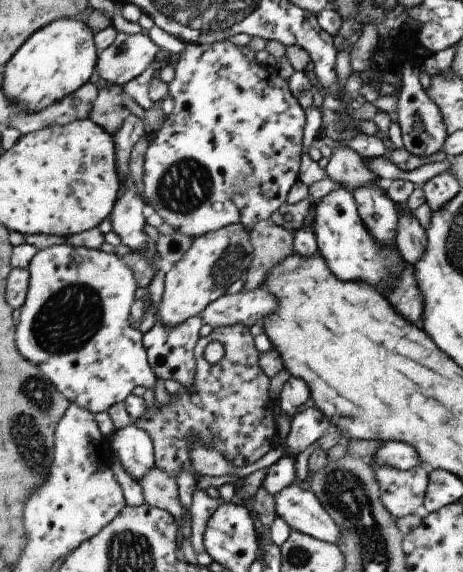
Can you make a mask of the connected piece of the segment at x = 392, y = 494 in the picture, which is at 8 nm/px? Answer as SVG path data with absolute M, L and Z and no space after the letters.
M373 457L365 460L374 472L380 503L393 518L422 512L425 491L429 486L429 469L425 465L419 463L414 469L399 470L387 464L378 464Z

